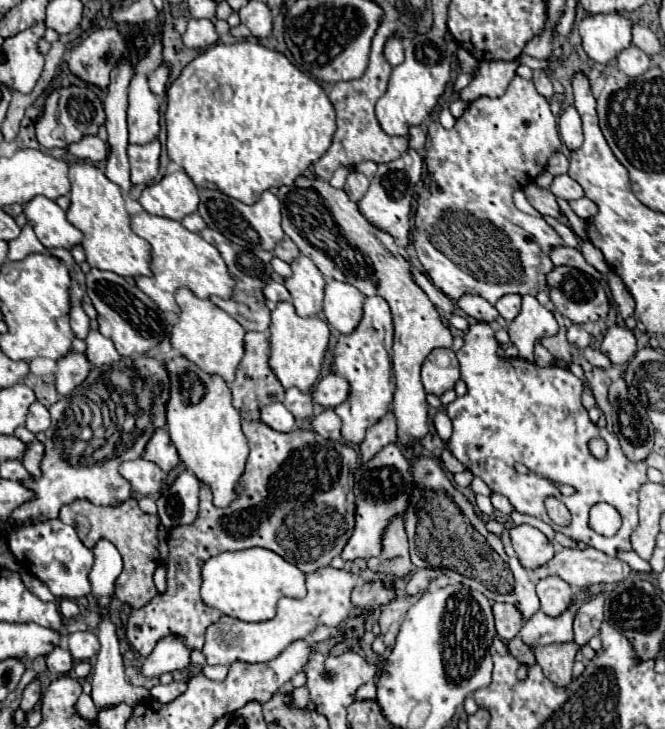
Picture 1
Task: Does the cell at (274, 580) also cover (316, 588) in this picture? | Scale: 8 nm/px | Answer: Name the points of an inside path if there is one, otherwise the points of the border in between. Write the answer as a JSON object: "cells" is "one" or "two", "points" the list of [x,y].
{"cells":"two","points":[[222,614],[248,622],[261,622],[273,619],[276,615],[278,602],[283,597],[303,598],[307,595],[306,574]]}

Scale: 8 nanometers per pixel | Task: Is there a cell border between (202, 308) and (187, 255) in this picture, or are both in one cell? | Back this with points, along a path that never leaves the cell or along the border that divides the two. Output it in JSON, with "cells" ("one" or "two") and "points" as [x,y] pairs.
{"cells":"two","points":[[176,316],[180,313],[180,309],[175,299],[175,293],[181,287],[191,289],[191,291],[195,293],[197,297],[203,299],[210,298]]}

